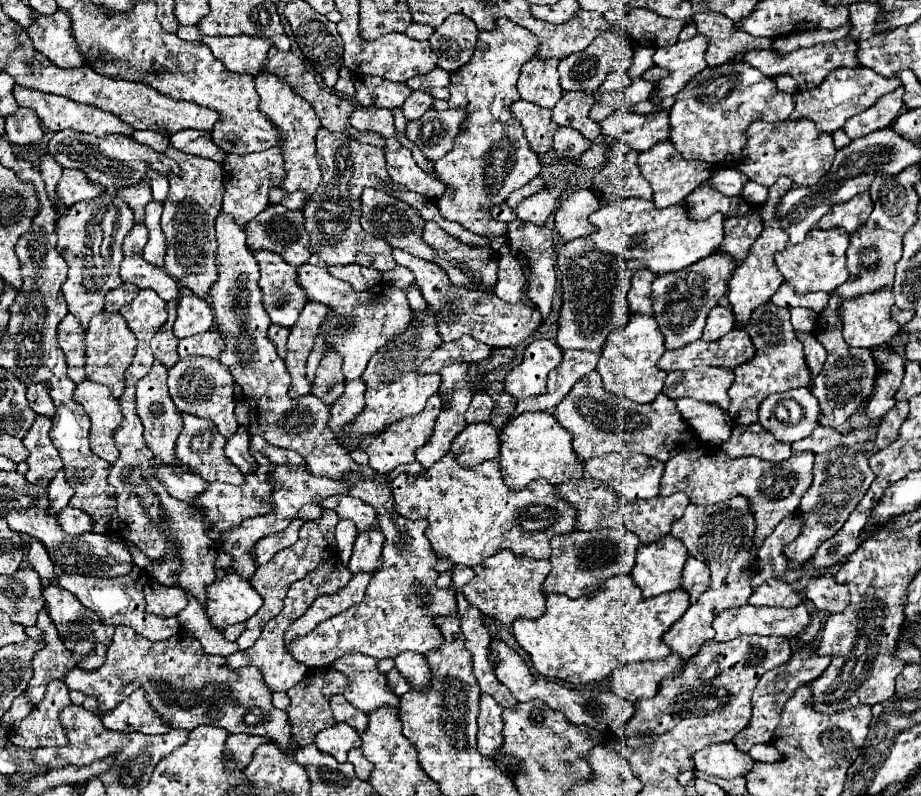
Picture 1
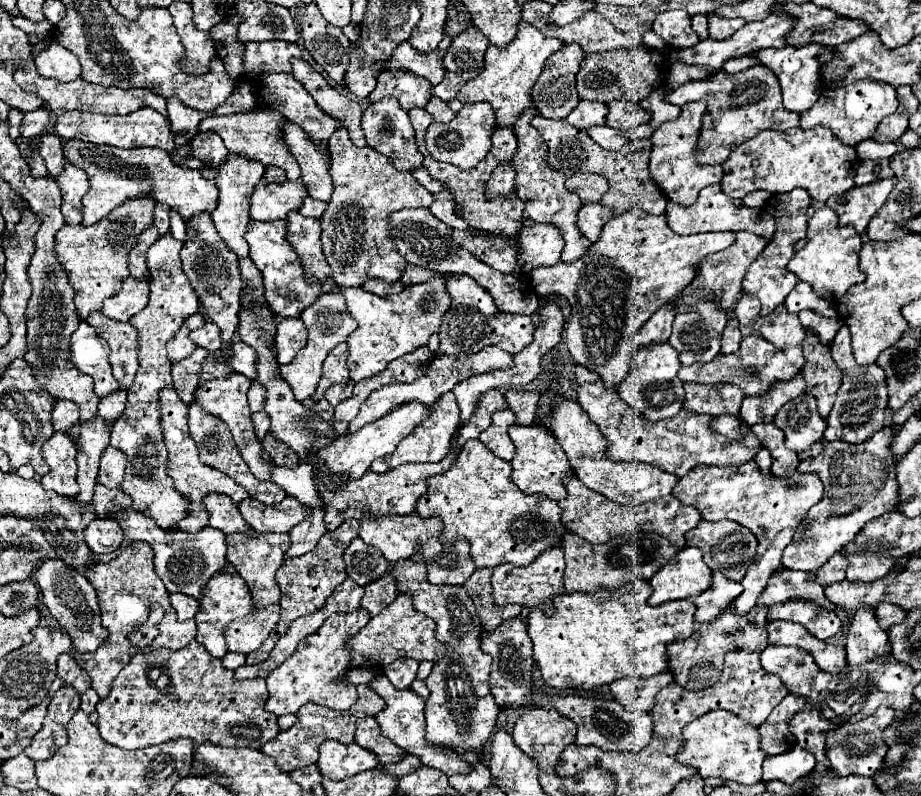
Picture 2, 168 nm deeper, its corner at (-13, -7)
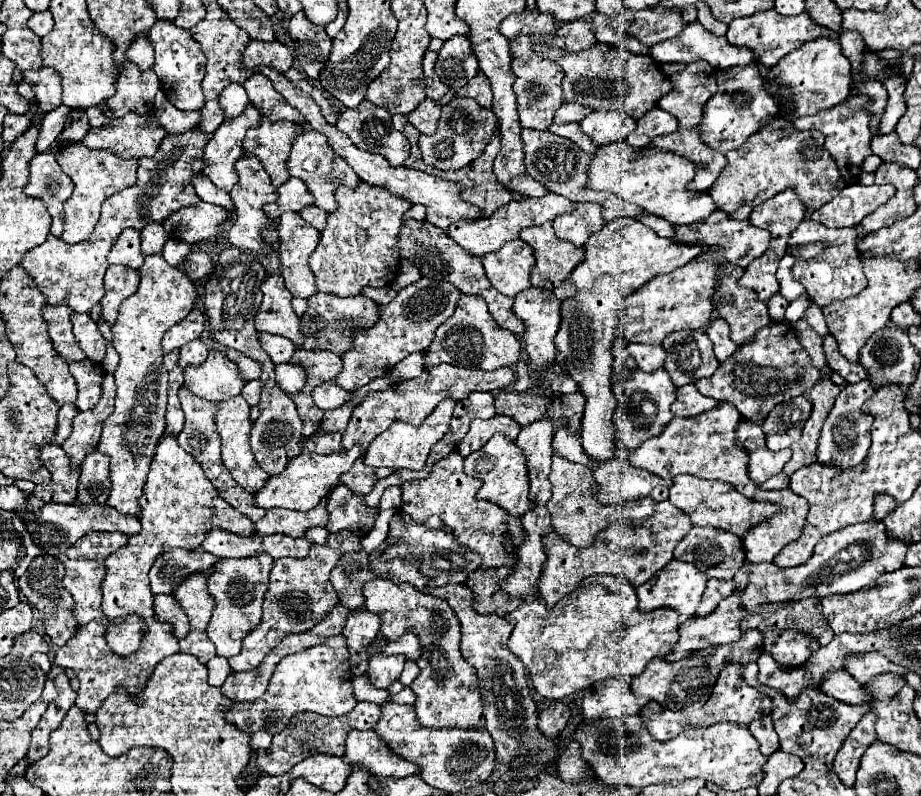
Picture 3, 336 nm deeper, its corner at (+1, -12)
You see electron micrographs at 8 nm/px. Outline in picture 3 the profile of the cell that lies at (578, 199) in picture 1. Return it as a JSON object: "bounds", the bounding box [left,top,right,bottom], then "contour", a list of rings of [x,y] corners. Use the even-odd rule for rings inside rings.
{"bounds":[554,202,604,246],"contour":[[[592,202],[576,204],[572,214],[562,214],[554,218],[554,230],[558,238],[568,240],[576,246],[582,246],[590,234],[598,232],[604,226],[602,208]]]}

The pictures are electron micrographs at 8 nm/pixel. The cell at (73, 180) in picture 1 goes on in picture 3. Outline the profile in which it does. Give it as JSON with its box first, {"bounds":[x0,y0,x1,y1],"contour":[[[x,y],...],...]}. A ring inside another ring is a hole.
{"bounds":[24,152,74,236],"contour":[[[50,152],[36,154],[30,160],[30,180],[24,188],[28,196],[40,198],[50,216],[52,216],[52,228],[50,232],[54,236],[60,236],[64,230],[64,212],[62,204],[72,196],[74,182],[62,172],[56,158]]]}

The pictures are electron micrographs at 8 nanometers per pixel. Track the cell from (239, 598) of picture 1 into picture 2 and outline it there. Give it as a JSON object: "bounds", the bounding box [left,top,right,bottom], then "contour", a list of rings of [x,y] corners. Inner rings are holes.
{"bounds":[194,573,254,659],"contour":[[[216,573],[214,577],[208,579],[208,583],[202,589],[202,599],[200,599],[200,611],[196,613],[194,621],[198,625],[198,635],[196,641],[202,643],[216,659],[222,659],[226,649],[226,639],[224,639],[224,627],[238,617],[246,617],[252,615],[254,607],[252,607],[252,599],[248,595],[248,587],[244,583],[244,579],[240,579],[240,575],[236,573]]]}

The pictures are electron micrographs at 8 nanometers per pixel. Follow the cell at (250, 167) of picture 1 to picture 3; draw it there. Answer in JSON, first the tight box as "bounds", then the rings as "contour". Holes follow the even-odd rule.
{"bounds":[264,178,314,220],"contour":[[[290,178],[288,182],[284,182],[282,188],[278,188],[278,192],[280,192],[278,200],[272,204],[266,204],[264,208],[264,214],[270,220],[278,220],[284,212],[300,212],[302,208],[314,202],[312,194],[304,186],[304,182],[298,178]]]}

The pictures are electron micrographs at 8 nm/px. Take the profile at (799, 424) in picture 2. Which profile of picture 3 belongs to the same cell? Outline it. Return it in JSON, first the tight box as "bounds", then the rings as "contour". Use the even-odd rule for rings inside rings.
{"bounds":[762,396,812,450],"contour":[[[796,396],[794,400],[778,404],[778,408],[770,410],[768,418],[762,424],[766,434],[766,446],[770,450],[790,448],[802,434],[804,422],[808,420],[812,404],[804,396]]]}

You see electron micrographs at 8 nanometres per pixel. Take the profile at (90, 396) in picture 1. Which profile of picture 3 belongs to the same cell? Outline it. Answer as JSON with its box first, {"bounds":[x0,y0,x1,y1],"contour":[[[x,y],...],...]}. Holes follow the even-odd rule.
{"bounds":[78,450,110,504],"contour":[[[94,450],[86,456],[80,474],[78,486],[78,500],[82,504],[106,504],[110,494],[110,470],[108,470],[108,456]]]}

